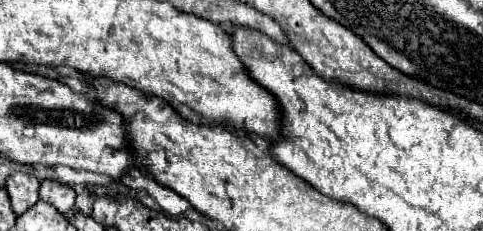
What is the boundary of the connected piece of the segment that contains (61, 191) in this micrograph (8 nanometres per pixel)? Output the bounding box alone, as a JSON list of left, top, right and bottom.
[40,180,74,214]

